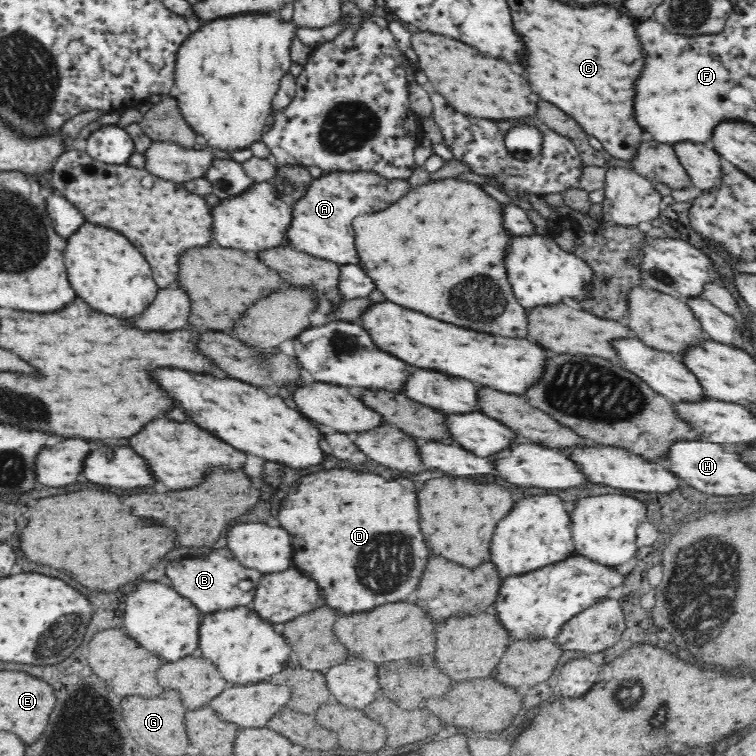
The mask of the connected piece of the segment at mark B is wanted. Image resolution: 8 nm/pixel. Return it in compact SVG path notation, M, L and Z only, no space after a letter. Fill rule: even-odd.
M228 548L216 550L216 552L208 554L208 558L192 558L192 560L180 560L180 562L168 564L166 566L166 576L170 578L172 588L180 596L192 600L192 604L200 612L216 612L216 610L228 610L228 608L234 608L234 606L246 606L254 598L256 582L260 580L260 574L244 568L228 552ZM242 580L250 580L254 584L252 590L240 590L238 584Z

